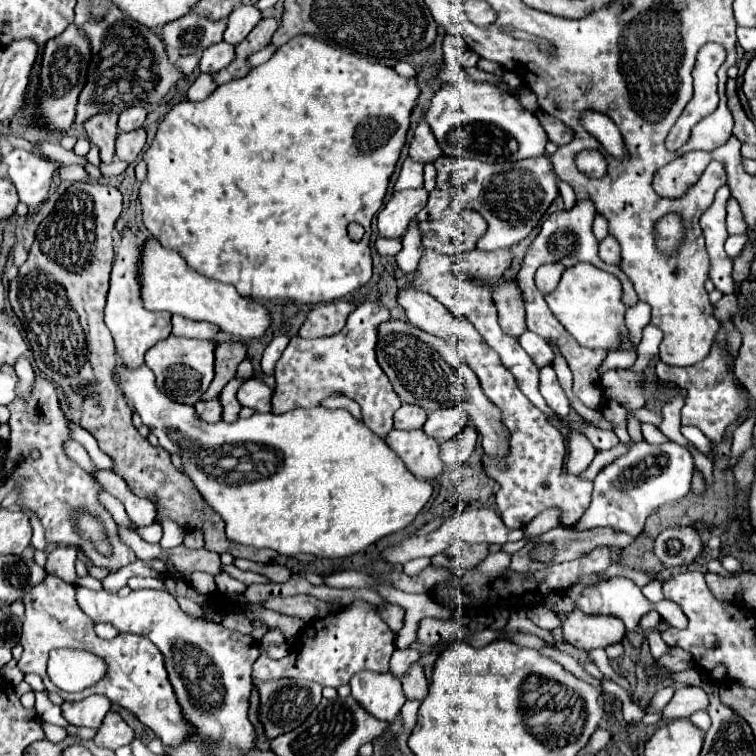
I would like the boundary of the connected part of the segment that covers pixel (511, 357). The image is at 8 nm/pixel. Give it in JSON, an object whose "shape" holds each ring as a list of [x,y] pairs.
{"shape":[[[424,249],[422,259],[418,263],[418,269],[416,269],[416,277],[412,281],[412,287],[418,289],[418,291],[422,289],[424,293],[442,301],[442,305],[452,315],[470,321],[478,329],[482,339],[500,355],[502,365],[514,375],[518,389],[530,399],[530,403],[534,407],[538,407],[546,417],[558,419],[550,413],[550,407],[544,403],[544,399],[538,391],[538,367],[528,357],[528,353],[520,347],[518,339],[506,335],[498,325],[498,311],[496,311],[494,301],[492,301],[488,283],[494,281],[494,279],[500,279],[506,273],[506,269],[512,265],[512,259],[514,259],[514,255],[508,249],[498,249],[498,251],[492,251],[492,253],[474,249],[474,251],[458,253],[458,255],[452,255],[452,257],[440,255],[434,249]]]}

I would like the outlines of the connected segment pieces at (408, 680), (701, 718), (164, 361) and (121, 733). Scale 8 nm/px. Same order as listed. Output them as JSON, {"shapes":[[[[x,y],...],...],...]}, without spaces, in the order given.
{"shapes":[[[[412,665],[406,677],[402,677],[402,687],[406,691],[408,701],[422,701],[428,695],[428,681],[424,677],[424,669],[420,665]]],[[[697,711],[690,717],[690,720],[704,733],[706,733],[711,725],[710,716],[706,711]]],[[[170,335],[146,351],[146,365],[154,371],[156,385],[162,389],[162,393],[166,393],[172,401],[194,405],[214,379],[214,349],[214,341]]],[[[108,713],[100,725],[100,729],[94,735],[94,743],[98,747],[106,747],[106,749],[118,749],[122,745],[130,745],[130,741],[134,739],[134,731],[122,721],[122,717],[118,713]]]]}

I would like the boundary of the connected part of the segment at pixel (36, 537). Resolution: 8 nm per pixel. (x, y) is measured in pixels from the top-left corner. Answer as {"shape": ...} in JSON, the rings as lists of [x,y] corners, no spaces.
{"shape":[[[20,507],[23,513],[26,513],[30,518],[30,523],[33,528],[33,534],[31,539],[31,545],[36,549],[41,549],[45,551],[47,544],[44,541],[44,528],[42,527],[38,517],[35,513],[26,509],[25,507]]]}

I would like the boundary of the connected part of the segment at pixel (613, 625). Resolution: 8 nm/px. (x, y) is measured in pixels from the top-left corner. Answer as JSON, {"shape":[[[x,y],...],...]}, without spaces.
{"shape":[[[578,609],[564,619],[562,631],[564,639],[576,649],[604,649],[626,637],[626,627],[616,617],[586,617]]]}

